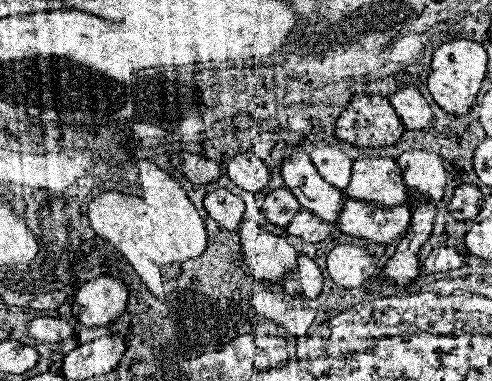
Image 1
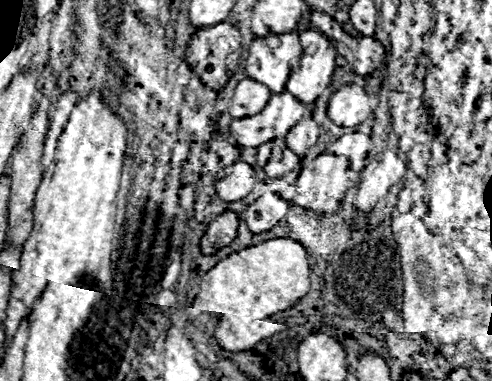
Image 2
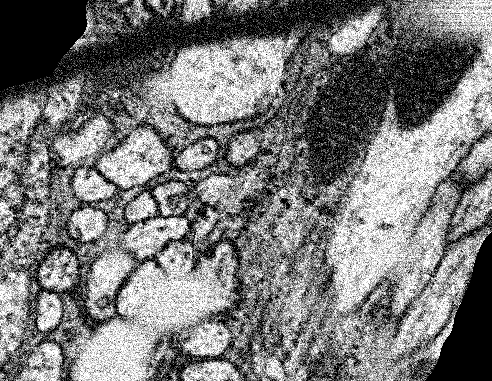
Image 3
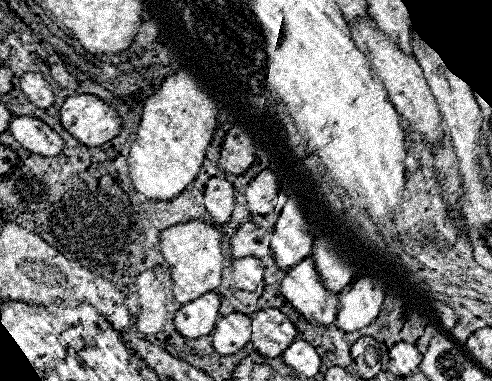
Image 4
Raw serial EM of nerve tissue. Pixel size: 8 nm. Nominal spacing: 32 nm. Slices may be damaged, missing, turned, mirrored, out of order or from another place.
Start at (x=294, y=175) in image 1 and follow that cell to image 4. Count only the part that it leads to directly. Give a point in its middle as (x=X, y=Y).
(x=292, y=243)

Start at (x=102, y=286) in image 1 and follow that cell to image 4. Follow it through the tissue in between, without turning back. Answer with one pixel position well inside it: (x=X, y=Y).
(x=93, y=120)

